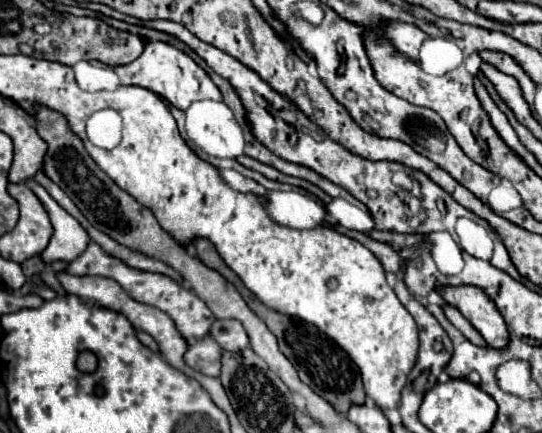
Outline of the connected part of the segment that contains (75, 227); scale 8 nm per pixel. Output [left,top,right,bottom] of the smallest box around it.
[26,180,90,264]

